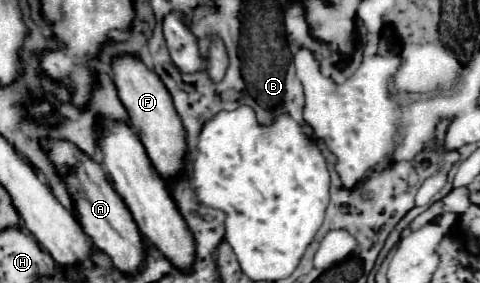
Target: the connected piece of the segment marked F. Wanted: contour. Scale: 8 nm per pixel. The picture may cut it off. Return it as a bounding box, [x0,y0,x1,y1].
[111,56,187,180]

